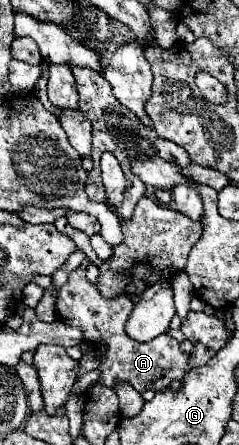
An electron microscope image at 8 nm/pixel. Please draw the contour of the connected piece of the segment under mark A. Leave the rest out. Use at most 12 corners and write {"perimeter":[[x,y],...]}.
{"perimeter":[[74,269],[56,313],[98,351],[98,385],[168,389],[192,369],[168,333],[138,343],[126,295],[104,299]]}

